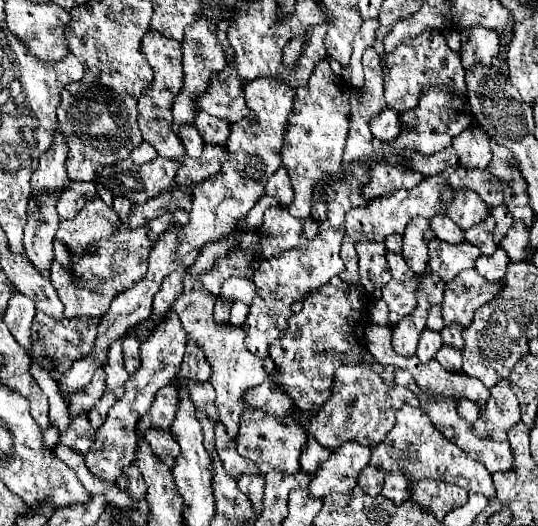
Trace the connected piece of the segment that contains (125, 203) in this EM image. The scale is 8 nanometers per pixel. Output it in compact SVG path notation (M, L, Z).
M115 196L113 201L113 208L120 214L120 218L122 218L122 222L126 222L128 220L128 214L130 214L130 208L134 206L135 203L128 198L124 198L124 196Z

